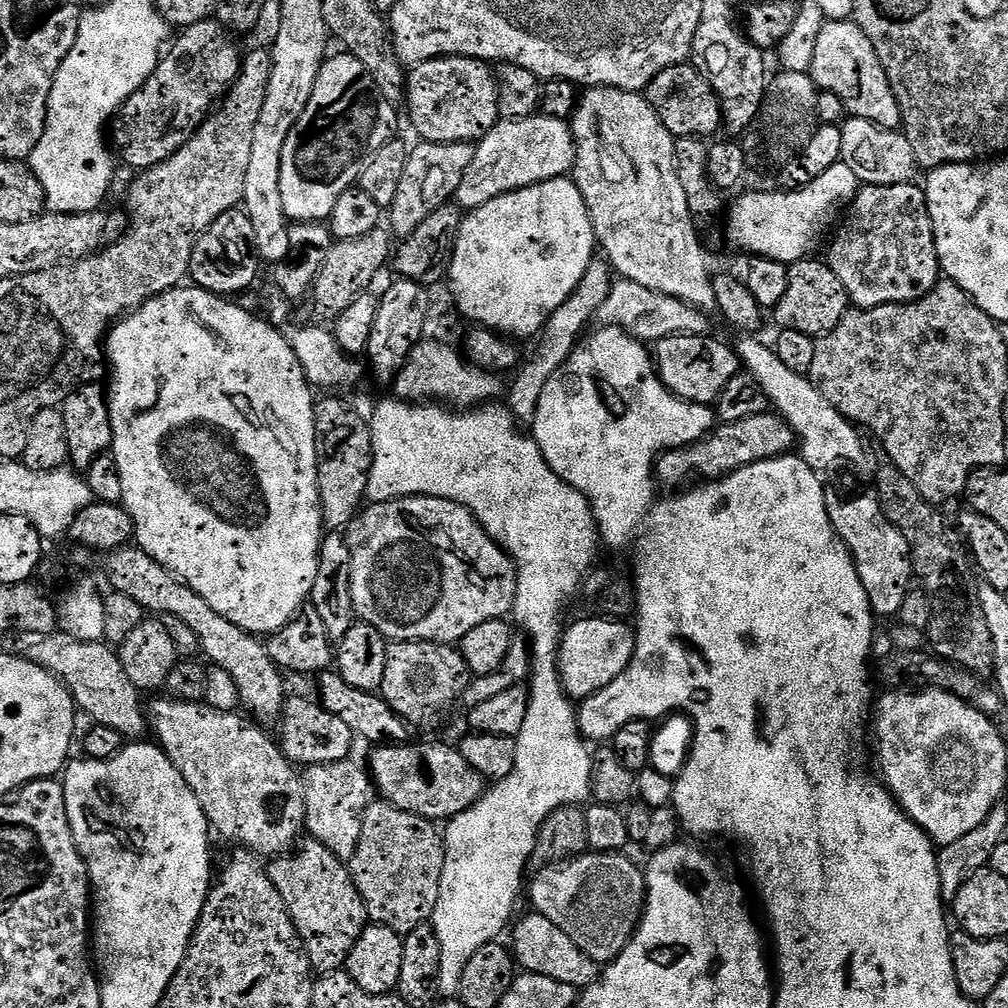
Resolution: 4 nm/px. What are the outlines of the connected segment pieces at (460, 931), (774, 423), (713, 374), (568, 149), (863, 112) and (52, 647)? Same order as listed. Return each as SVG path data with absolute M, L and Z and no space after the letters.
M399 398L384 400L370 415L370 427L372 430L372 465L370 466L370 478L368 479L367 499L373 504L381 504L387 500L401 500L404 496L433 496L442 498L450 502L458 502L462 507L468 508L472 512L473 518L477 520L486 530L486 534L499 548L508 553L508 557L516 565L516 597L511 615L516 616L515 623L520 623L519 631L527 636L530 641L530 675L526 681L526 691L528 694L528 706L526 708L526 718L522 722L522 730L514 738L516 741L516 753L514 754L514 770L506 778L495 781L480 797L470 810L462 810L462 814L451 817L443 825L442 835L444 837L444 865L442 866L442 886L438 890L438 906L434 906L434 914L431 918L431 926L436 932L438 946L440 947L440 965L436 975L436 987L439 995L444 998L456 998L460 994L460 983L462 973L470 963L470 958L482 950L482 946L493 943L496 936L504 927L509 927L513 919L512 911L516 908L516 899L520 896L520 879L524 876L524 867L529 867L532 851L536 849L536 837L540 834L542 822L554 814L554 810L569 806L580 806L587 801L592 794L590 786L590 770L592 769L592 752L583 736L580 734L580 722L574 701L564 688L564 683L560 677L560 642L562 633L566 627L565 621L560 621L564 616L564 607L572 600L572 595L580 588L580 583L584 580L584 575L592 568L592 563L596 560L596 544L598 548L598 525L592 517L592 508L588 505L588 500L578 490L574 490L546 462L542 450L536 444L535 439L527 431L522 430L516 417L511 410L500 402L489 402L483 406L473 407L471 410L453 410L448 406L441 406L436 402L409 402Z
M769 410L754 414L754 418L742 418L729 424L721 423L713 427L704 439L689 444L687 448L668 449L657 459L654 476L663 487L665 484L668 488L676 488L672 490L680 490L693 482L719 480L721 476L737 472L747 464L762 464L779 456L789 455L797 444L791 426L781 416L776 415L775 411Z
M712 334L703 336L667 336L654 344L656 375L678 398L692 404L715 405L717 398L726 390L726 382L742 371L740 357L731 343L723 344Z
M543 114L521 120L501 120L476 144L474 162L466 166L454 200L464 210L486 206L486 202L494 202L494 198L502 194L567 177L575 162L576 143L568 120Z
M851 19L828 20L818 34L810 71L820 92L829 92L842 98L842 106L849 117L865 120L880 128L901 127L900 107L894 98L890 78L882 70L882 62L866 34Z
M59 630L50 634L19 633L15 637L15 655L42 666L54 673L68 687L81 713L89 716L92 724L110 726L125 738L140 738L146 732L146 700L140 689L130 682L122 670L117 649L101 641L79 641Z

